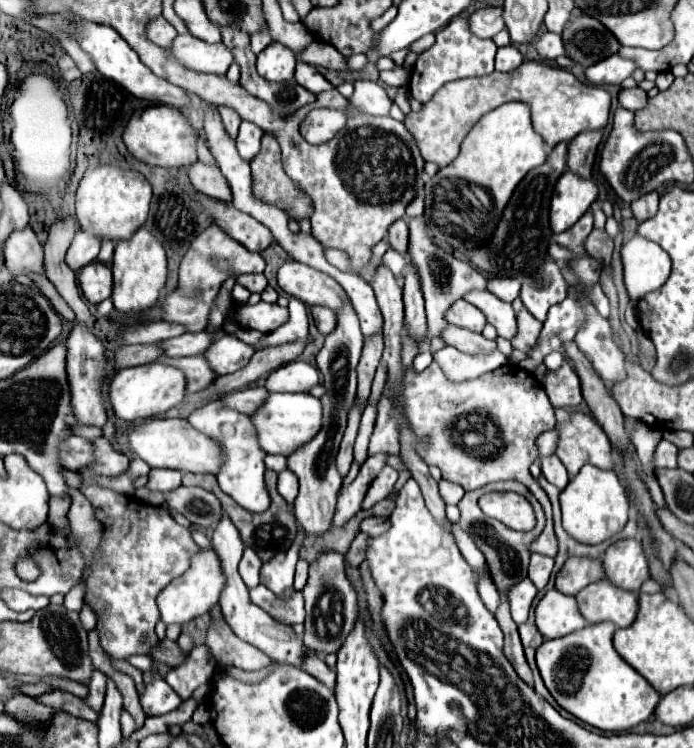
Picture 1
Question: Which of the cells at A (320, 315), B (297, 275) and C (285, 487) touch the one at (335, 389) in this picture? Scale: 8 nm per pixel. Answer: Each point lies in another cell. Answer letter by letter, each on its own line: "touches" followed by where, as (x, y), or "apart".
A: touches (335, 325)
B: touches (342, 307)
C: touches (298, 484)

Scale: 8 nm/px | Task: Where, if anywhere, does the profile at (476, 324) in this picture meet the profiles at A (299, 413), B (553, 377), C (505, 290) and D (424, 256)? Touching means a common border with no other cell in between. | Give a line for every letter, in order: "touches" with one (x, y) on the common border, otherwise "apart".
A: apart
B: apart
C: apart
D: touches (449, 308)

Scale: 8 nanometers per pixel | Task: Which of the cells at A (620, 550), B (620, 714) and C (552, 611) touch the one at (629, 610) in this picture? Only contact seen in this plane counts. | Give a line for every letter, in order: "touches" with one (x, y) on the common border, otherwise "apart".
A: touches (618, 587)
B: touches (604, 621)
C: touches (579, 610)

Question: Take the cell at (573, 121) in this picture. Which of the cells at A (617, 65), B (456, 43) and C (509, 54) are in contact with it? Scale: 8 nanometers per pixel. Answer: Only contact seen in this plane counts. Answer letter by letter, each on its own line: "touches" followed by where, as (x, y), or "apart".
A: touches (597, 85)
B: touches (455, 80)
C: touches (510, 70)

